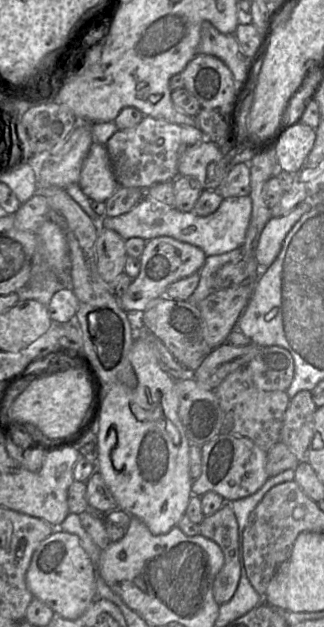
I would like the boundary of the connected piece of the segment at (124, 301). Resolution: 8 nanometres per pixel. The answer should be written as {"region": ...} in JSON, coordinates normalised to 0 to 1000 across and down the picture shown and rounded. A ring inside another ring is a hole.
{"region":[[[497,376],[451,384],[432,408],[429,437],[407,445],[389,466],[364,477],[389,496],[444,496],[463,480],[509,470],[515,458],[568,442],[611,434],[630,423],[636,405],[623,397],[583,388],[559,386],[522,376]]]}

